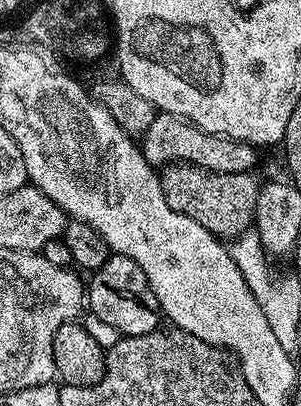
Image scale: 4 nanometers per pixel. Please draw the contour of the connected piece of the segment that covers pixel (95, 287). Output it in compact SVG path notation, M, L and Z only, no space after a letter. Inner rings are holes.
M111 253L110 259L100 269L93 271L89 278L88 310L90 306L89 313L93 317L104 320L104 324L112 324L112 328L116 328L119 335L128 338L150 334L153 330L159 329L158 301L148 284L148 276L144 276L136 260L123 254Z

